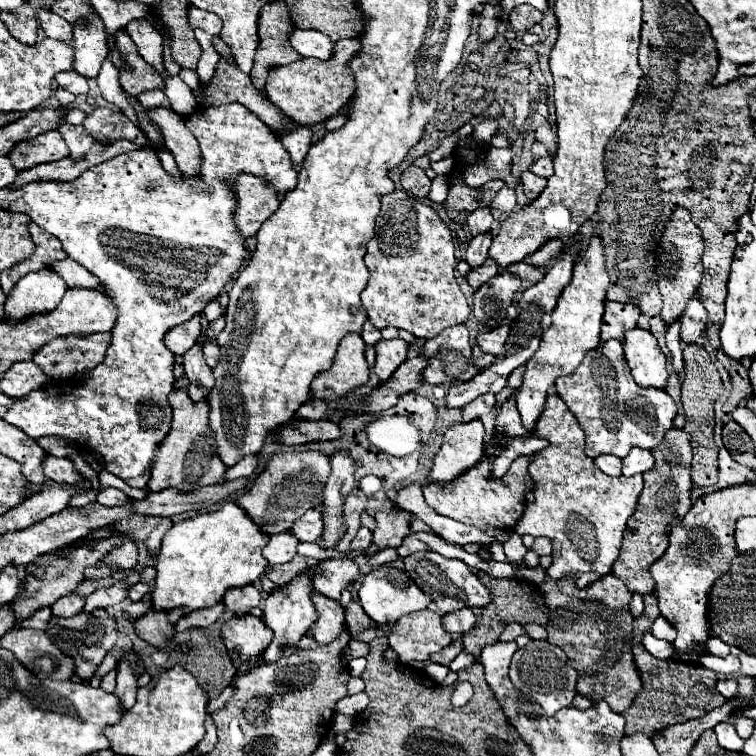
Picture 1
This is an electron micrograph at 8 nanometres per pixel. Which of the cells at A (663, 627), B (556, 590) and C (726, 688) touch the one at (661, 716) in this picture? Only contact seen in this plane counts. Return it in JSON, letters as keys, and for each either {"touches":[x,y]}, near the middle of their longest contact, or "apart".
{"A":{"touches":[653,622]},"B":{"touches":[636,667]},"C":{"touches":[718,691]}}

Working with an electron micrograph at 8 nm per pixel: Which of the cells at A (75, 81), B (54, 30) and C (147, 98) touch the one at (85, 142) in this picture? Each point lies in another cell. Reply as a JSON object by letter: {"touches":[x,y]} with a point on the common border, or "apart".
{"A":"apart","B":"apart","C":"apart"}

